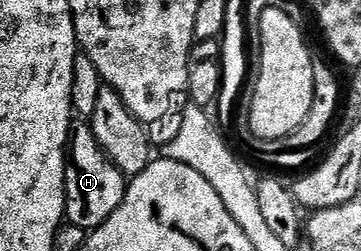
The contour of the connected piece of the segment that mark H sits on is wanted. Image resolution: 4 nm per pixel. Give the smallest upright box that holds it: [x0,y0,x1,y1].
[64,122,126,230]

